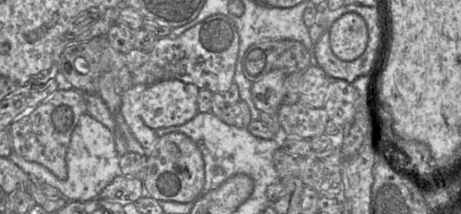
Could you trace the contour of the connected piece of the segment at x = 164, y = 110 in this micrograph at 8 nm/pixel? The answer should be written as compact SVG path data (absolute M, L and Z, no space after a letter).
M158 81L144 91L141 119L151 129L183 125L198 113L198 92L191 83Z

